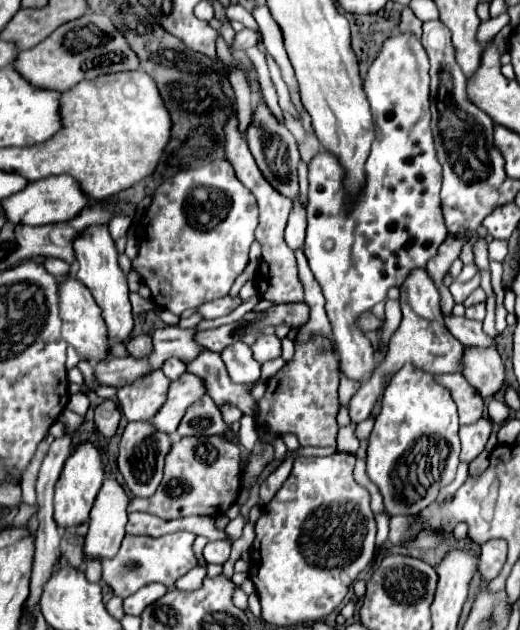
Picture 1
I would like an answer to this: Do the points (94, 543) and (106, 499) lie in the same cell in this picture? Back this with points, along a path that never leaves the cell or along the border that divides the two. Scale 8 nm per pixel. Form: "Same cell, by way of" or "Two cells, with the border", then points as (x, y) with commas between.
Same cell, by way of (106, 521)

